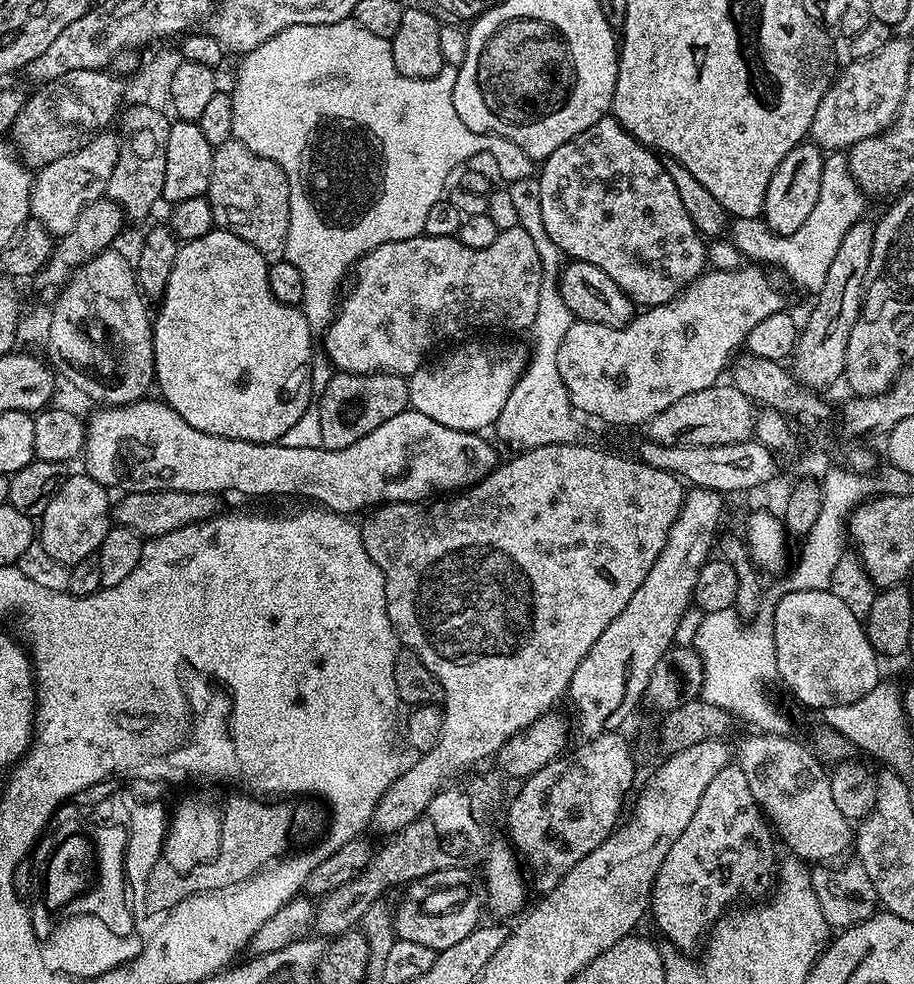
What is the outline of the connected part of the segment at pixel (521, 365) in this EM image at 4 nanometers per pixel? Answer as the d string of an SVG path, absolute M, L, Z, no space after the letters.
M527 343L460 344L445 360L426 362L408 380L411 411L426 414L426 418L434 418L434 422L442 422L450 430L483 433L484 428L495 425L529 359Z

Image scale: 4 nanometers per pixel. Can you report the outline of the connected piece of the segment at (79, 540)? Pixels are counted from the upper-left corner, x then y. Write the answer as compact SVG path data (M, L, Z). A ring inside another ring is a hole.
M86 474L79 475L69 475L62 481L54 498L50 498L50 506L46 506L44 513L38 517L38 543L44 547L46 554L51 554L53 558L58 558L58 562L69 566L80 562L87 556L96 555L102 546L102 538L106 538L109 528L114 524L114 516L110 511L110 500L108 504L109 489Z

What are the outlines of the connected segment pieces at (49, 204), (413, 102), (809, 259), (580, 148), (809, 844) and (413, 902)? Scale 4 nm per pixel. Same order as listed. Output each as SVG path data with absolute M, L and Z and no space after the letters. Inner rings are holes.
M99 132L86 146L74 150L74 154L66 154L35 173L30 194L30 216L53 238L70 234L70 230L74 230L74 222L78 222L78 214L82 214L90 202L107 193L110 174L114 172L120 153L121 137L113 132Z
M351 18L339 20L333 24L290 26L278 34L274 34L274 38L262 42L262 46L247 53L241 60L244 61L241 62L240 69L236 72L236 89L231 89L230 92L234 106L232 134L235 140L242 142L250 150L254 150L254 154L258 154L262 158L270 158L286 174L290 186L290 230L286 238L284 255L290 263L298 266L298 270L302 270L304 297L299 307L308 320L308 325L312 328L313 333L323 333L336 317L338 297L342 292L340 279L344 275L346 275L345 277L349 275L350 269L357 260L386 242L414 238L423 233L426 226L426 214L430 210L430 206L434 206L434 202L438 202L445 195L444 187L447 186L452 171L459 164L461 167L467 160L474 158L474 154L489 152L494 154L494 158L498 158L498 170L501 174L508 174L508 172L528 174L533 171L534 161L526 154L526 150L514 146L514 142L501 136L483 136L477 132L471 132L466 126L466 122L462 122L462 118L458 118L452 101L454 82L456 81L455 67L444 67L432 80L406 78L402 74L398 74L398 70L394 66L392 41L378 38L378 34L370 34L370 30L360 27Z
M840 150L829 152L822 166L822 187L818 189L818 202L800 229L794 230L794 234L779 236L777 232L770 231L763 219L735 218L730 224L730 241L745 261L760 266L774 264L770 266L778 266L789 281L793 280L798 287L805 288L811 294L819 294L842 238L846 238L850 226L854 226L854 222L865 215L864 203L866 197L850 175L847 155Z
M610 114L598 122L594 122L594 126L590 126L590 130L582 130L582 134L570 138L570 142L566 142L562 146L558 146L558 150L554 150L554 154L546 157L539 168L542 217L550 238L561 248L565 257L590 262L590 266L598 266L598 270L610 274L610 278L614 278L614 282L618 282L618 286L622 286L622 290L631 298L633 305L643 306L645 309L656 308L679 296L688 285L693 284L699 276L704 275L706 265L709 263L705 237L700 235L694 222L690 222L690 214L686 214L686 209L682 206L682 198L678 198L678 189L674 186L674 178L670 178L665 161L652 149L639 144Z
M752 735L756 736L741 742L738 763L775 835L784 839L793 857L805 862L836 862L832 860L853 847L854 828L830 794L829 769L823 768L821 757L809 745L808 749L788 736Z
M461 866L435 872L434 874L426 874L426 878L414 880L411 884L407 885L406 892L408 892L408 897L401 904L398 904L394 912L396 939L419 942L421 946L430 946L430 950L438 953L442 950L447 950L449 946L454 946L458 942L464 941L470 933L479 928L482 923L482 917L480 917L482 900L479 895L477 895L478 897L466 897L457 908L452 908L449 912L427 912L426 909L420 908L420 903L427 896L432 896L435 892L442 891L443 888L460 888L463 884L470 883L472 876L466 869L467 867Z

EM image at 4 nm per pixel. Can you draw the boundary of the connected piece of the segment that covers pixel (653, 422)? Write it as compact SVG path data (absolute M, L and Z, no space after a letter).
M717 382L711 388L698 390L694 394L686 394L686 398L678 398L674 406L666 406L662 414L654 414L646 423L647 439L658 442L662 446L722 446L737 444L743 440L751 440L756 427L757 409L742 390L733 388L731 383Z

